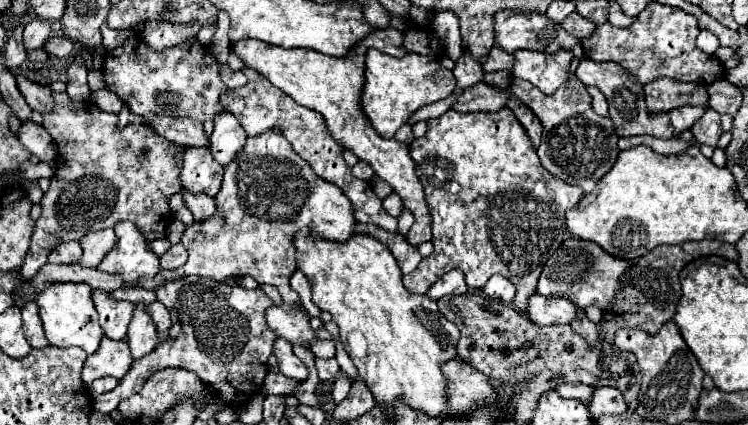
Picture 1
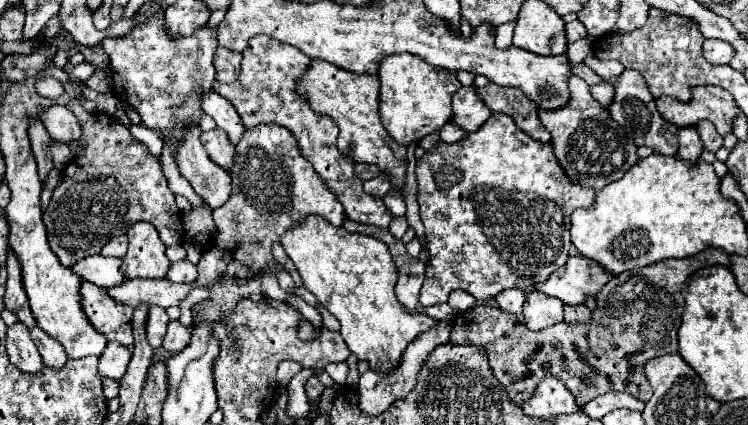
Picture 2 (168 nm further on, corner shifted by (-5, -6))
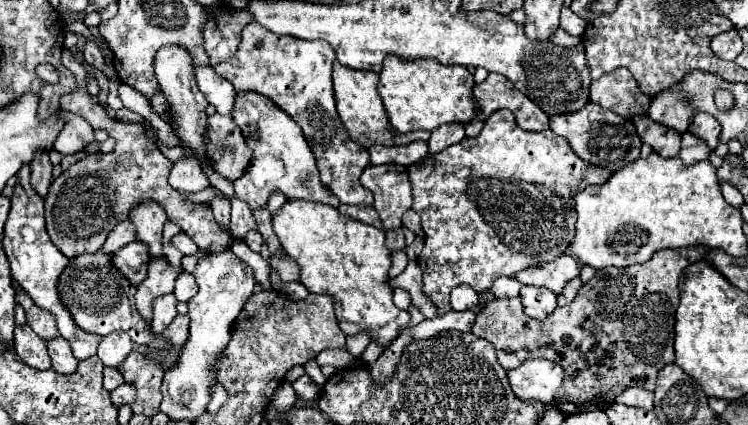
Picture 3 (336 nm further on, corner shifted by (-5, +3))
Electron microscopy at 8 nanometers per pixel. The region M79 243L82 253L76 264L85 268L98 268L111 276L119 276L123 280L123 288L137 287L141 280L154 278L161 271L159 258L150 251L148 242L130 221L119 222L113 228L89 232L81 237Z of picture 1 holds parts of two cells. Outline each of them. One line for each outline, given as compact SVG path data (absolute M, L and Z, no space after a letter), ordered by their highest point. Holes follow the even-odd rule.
M119 222L114 225L116 240L97 266L111 276L123 280L123 288L137 287L141 280L154 278L161 271L159 258L150 251L148 242L138 232L134 223Z
M114 228L92 231L81 237L82 253L76 264L85 268L97 268L99 261L114 246L116 235Z

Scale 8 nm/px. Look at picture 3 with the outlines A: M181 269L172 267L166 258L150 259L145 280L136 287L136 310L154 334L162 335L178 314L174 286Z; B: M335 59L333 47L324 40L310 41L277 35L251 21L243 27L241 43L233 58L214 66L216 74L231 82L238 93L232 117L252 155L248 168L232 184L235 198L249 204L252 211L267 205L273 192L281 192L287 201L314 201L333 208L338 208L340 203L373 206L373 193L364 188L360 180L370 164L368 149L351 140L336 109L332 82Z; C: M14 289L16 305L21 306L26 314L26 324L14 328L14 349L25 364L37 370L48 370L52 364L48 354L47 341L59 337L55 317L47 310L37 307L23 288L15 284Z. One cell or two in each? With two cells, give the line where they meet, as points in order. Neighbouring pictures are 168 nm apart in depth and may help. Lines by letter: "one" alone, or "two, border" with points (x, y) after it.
A: two, border (173, 293), (164, 293), (152, 303), (150, 325)
B: two, border (238, 95), (248, 92), (264, 95), (292, 119), (310, 147), (320, 181), (340, 202)
C: two, border (26, 324), (36, 333), (46, 341)

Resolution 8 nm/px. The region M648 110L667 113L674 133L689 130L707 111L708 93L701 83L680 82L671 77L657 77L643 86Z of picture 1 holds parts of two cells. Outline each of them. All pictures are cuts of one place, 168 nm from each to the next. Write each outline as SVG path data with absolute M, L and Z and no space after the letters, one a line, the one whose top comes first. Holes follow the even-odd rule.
M657 77L643 86L648 110L667 113L683 105L707 105L706 85L680 82L671 77Z
M683 105L668 112L674 133L679 134L689 130L692 125L707 111L707 105Z

